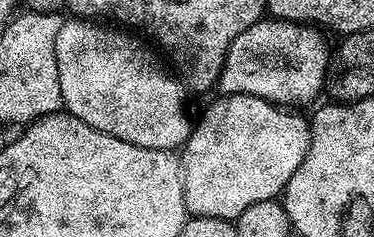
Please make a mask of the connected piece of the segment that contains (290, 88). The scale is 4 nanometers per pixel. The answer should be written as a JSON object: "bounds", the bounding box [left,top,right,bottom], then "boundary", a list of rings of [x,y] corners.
{"bounds":[218,17,332,109],"boundary":[[[263,17],[257,23],[244,29],[228,49],[226,64],[220,77],[218,87],[222,95],[255,95],[267,99],[269,103],[294,109],[297,103],[310,103],[318,94],[323,94],[330,64],[332,47],[326,44],[323,32],[317,26],[308,23],[293,23],[291,19]]]}

